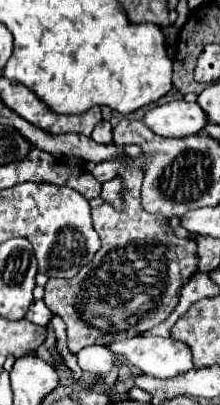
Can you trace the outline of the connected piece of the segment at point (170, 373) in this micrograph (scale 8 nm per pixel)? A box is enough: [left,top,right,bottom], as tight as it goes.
[113,335,193,379]

